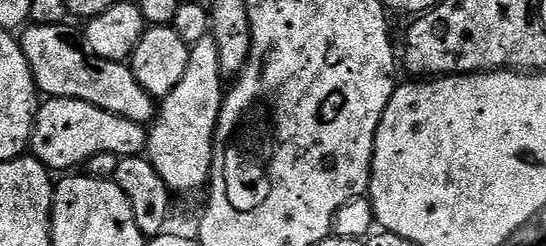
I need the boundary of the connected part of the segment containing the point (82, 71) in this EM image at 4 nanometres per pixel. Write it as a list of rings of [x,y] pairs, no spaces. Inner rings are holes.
[[[30,23],[22,27],[20,42],[22,52],[28,61],[28,65],[34,74],[34,83],[43,96],[52,99],[75,99],[76,101],[88,101],[88,105],[96,105],[96,109],[104,109],[113,115],[124,117],[133,123],[149,124],[156,114],[156,100],[149,95],[136,81],[133,70],[126,63],[116,61],[104,61],[96,57],[96,53],[86,50],[85,42],[78,39],[69,31],[69,26],[63,25],[36,25]]]

